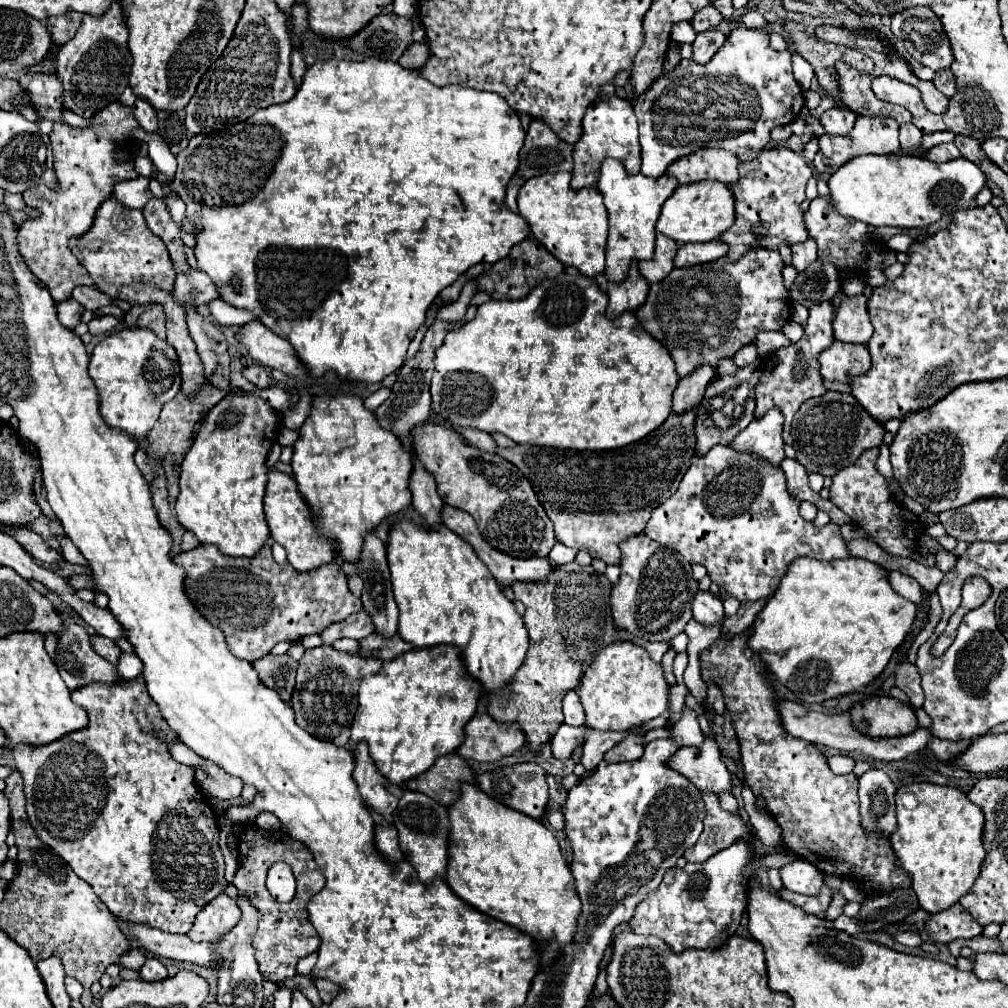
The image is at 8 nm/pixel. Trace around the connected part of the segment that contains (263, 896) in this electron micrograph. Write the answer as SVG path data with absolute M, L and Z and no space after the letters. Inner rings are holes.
M243 824L241 826L241 850L239 850L239 870L233 878L233 886L239 890L241 896L249 898L249 902L259 910L259 924L257 932L253 934L253 948L255 948L255 960L259 964L259 972L263 980L279 984L287 978L295 976L295 966L299 958L305 958L307 954L319 949L319 936L313 924L309 922L307 914L307 902L313 894L317 894L325 886L325 876L321 868L317 866L311 850L303 844L293 840L285 830L267 832L259 828L257 824ZM275 862L287 862L293 868L295 880L297 880L297 894L289 904L277 902L265 888L265 876L267 870Z

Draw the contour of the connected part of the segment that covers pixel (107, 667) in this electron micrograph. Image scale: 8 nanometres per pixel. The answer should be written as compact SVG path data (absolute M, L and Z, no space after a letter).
M65 616L65 636L57 638L57 666L63 682L67 684L69 690L83 688L93 682L103 682L103 684L115 684L121 682L123 678L119 676L117 668L101 660L91 648L89 648L89 634L75 624L69 616Z

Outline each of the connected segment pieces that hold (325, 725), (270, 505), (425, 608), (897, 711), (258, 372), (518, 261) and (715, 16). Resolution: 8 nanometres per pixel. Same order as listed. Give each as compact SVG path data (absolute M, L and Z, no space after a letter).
M317 646L305 650L297 668L297 684L291 698L295 720L301 728L311 732L315 738L331 742L335 746L347 746L351 736L351 722L357 710L359 682L369 672L381 670L381 660L363 654L339 652L333 646Z
M269 470L269 482L265 492L265 516L271 530L271 538L287 550L287 560L297 572L315 570L337 558L333 542L327 540L325 536L319 536L315 528L313 512L309 510L305 498L299 494L297 482L279 470Z
M401 520L391 526L387 540L387 560L391 570L391 584L395 602L399 608L399 634L413 648L453 644L461 650L469 674L481 682L485 692L503 688L517 672L525 660L529 648L527 628L523 618L517 614L515 604L505 598L501 586L489 572L489 568L479 560L469 542L457 536L447 526L419 526L411 520Z
M891 696L867 698L867 724L865 724L865 704L861 702L851 708L851 718L859 732L877 738L905 736L917 730L915 712L907 704Z
M261 364L245 366L241 374L243 374L247 380L251 380L251 384L257 386L257 388L271 388L271 386L277 384L277 380L273 380L273 378L267 374L265 366L261 366Z
M527 238L527 240L523 240L523 244L513 246L507 258L499 260L497 264L493 264L491 270L483 272L477 278L477 290L487 292L495 300L501 300L501 298L503 300L515 300L515 298L527 296L531 292L531 288L537 286L541 280L555 278L563 270L565 270L565 266L553 254L549 254L535 238Z
M709 4L709 6L701 8L701 10L693 16L691 26L693 26L695 32L703 32L703 30L711 30L711 28L715 28L721 20L723 20L723 16L717 12L715 6Z

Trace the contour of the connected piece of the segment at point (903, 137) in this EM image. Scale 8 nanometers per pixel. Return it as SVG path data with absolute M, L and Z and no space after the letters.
M903 124L903 126L899 128L899 140L901 140L901 148L903 148L903 150L919 146L921 136L923 136L921 130L915 128L913 124Z

